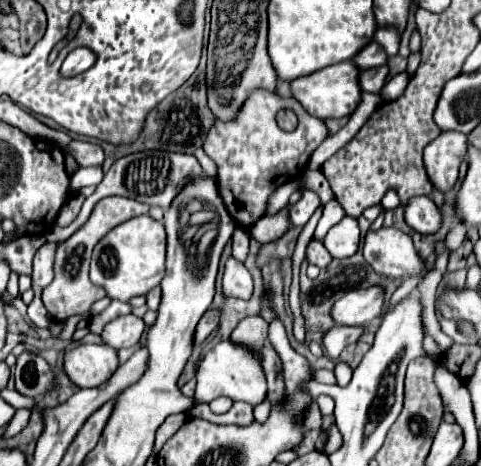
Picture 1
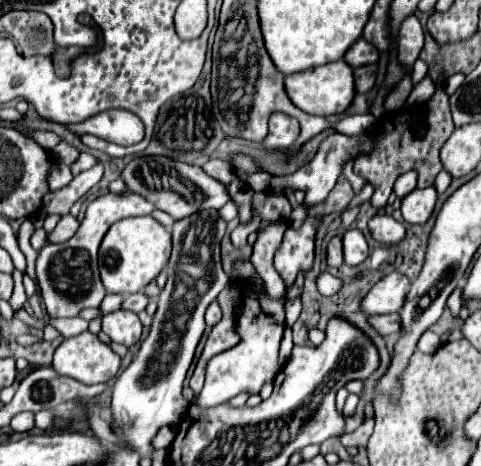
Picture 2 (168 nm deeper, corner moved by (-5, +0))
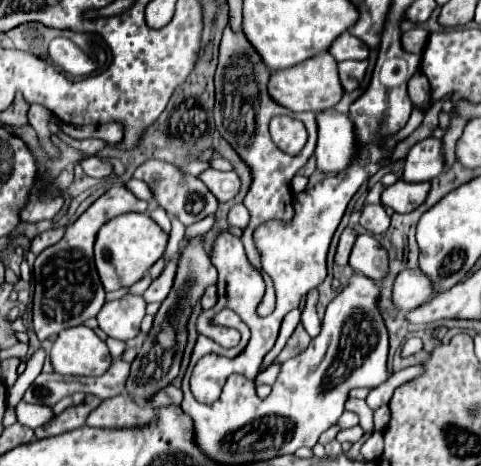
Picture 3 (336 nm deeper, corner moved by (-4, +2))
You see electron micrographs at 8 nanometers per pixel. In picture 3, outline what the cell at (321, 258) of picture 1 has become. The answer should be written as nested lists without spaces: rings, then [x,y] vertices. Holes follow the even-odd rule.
[[[345,228],[341,238],[339,238],[339,244],[337,244],[337,252],[335,252],[335,262],[339,266],[345,266],[347,264],[347,258],[349,258],[349,252],[351,252],[351,246],[357,238],[357,232],[351,230],[351,228]]]

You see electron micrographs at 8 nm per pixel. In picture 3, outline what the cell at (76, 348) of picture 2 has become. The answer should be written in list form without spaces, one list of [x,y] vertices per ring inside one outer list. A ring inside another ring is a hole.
[[[87,326],[59,332],[51,348],[51,364],[59,374],[101,376],[111,366],[107,344]]]

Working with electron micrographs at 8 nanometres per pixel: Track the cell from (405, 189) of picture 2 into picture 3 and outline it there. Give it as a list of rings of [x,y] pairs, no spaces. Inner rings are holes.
[[[425,138],[409,150],[407,160],[405,160],[405,172],[403,172],[403,178],[407,182],[433,180],[441,172],[443,172],[441,140]]]

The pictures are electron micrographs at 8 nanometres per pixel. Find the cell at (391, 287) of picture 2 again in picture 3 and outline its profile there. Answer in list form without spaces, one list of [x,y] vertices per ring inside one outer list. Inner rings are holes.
[[[403,270],[393,282],[393,304],[397,310],[409,312],[433,296],[429,278],[421,270]]]

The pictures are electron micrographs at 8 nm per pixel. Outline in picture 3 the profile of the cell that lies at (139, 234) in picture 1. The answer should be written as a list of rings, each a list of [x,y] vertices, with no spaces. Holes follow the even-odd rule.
[[[121,214],[109,220],[99,232],[95,240],[95,266],[99,278],[105,286],[105,292],[113,292],[119,288],[129,288],[139,282],[147,270],[163,256],[169,234],[155,224],[149,214]]]

